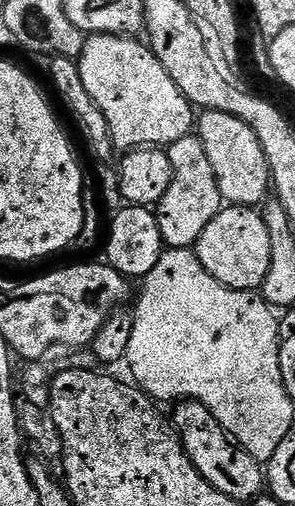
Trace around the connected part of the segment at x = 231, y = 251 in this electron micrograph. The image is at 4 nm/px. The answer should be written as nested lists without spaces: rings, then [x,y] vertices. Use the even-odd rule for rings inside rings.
[[[224,206],[223,210],[205,225],[205,233],[194,245],[195,256],[201,261],[201,265],[213,278],[221,281],[223,287],[234,291],[258,292],[265,281],[265,273],[269,273],[269,232],[265,227],[260,212],[253,207]]]

